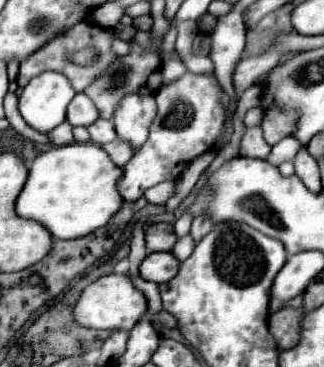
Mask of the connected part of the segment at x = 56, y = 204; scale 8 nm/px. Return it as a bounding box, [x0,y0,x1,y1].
[17,142,123,240]

